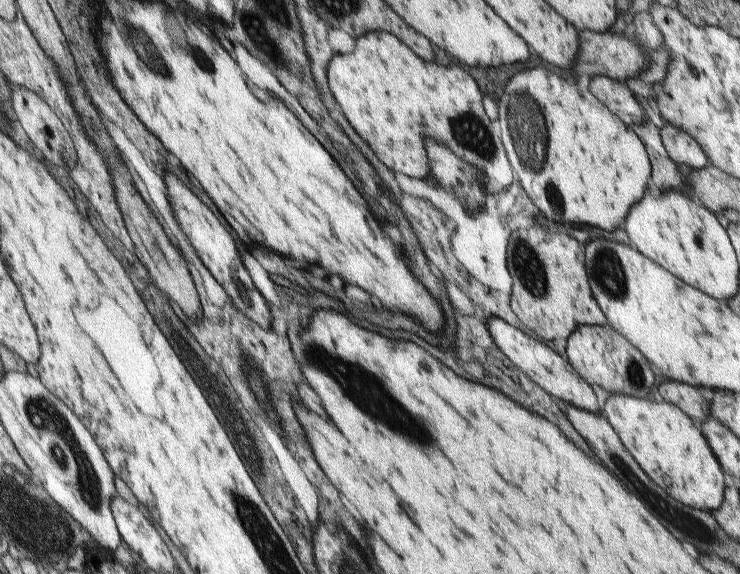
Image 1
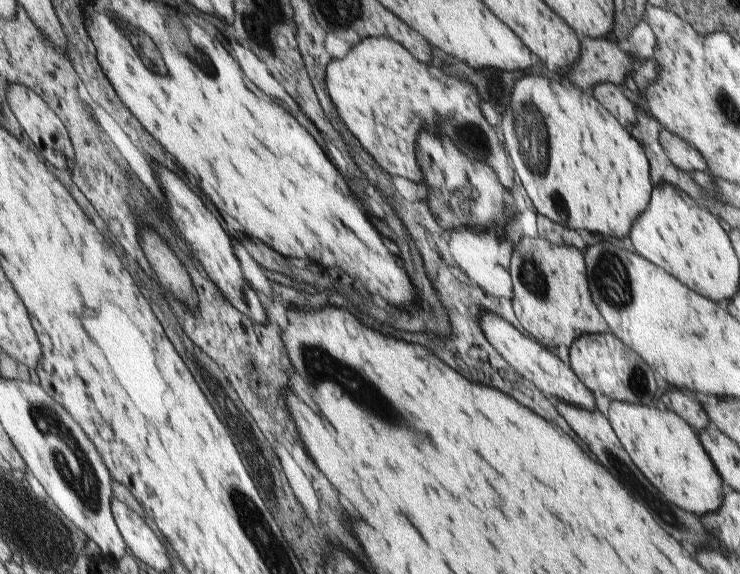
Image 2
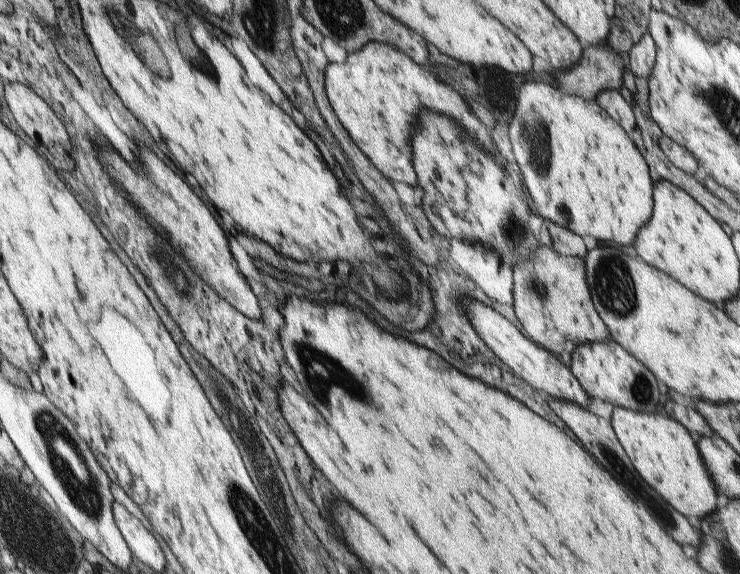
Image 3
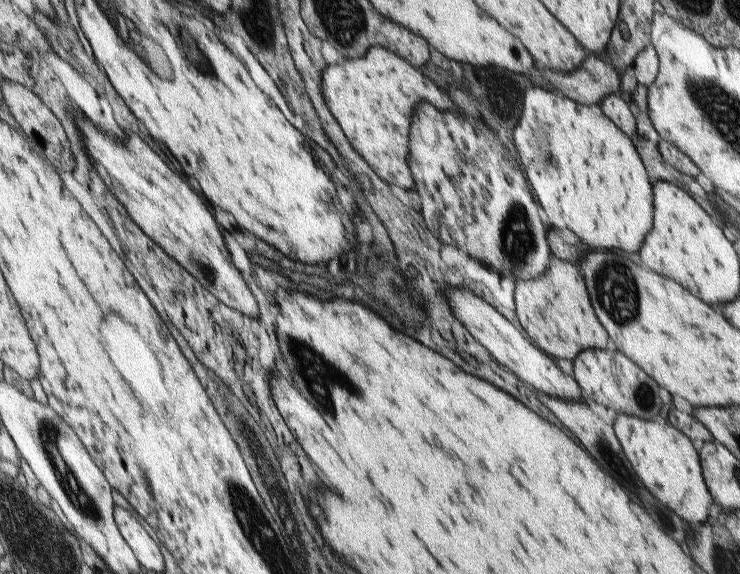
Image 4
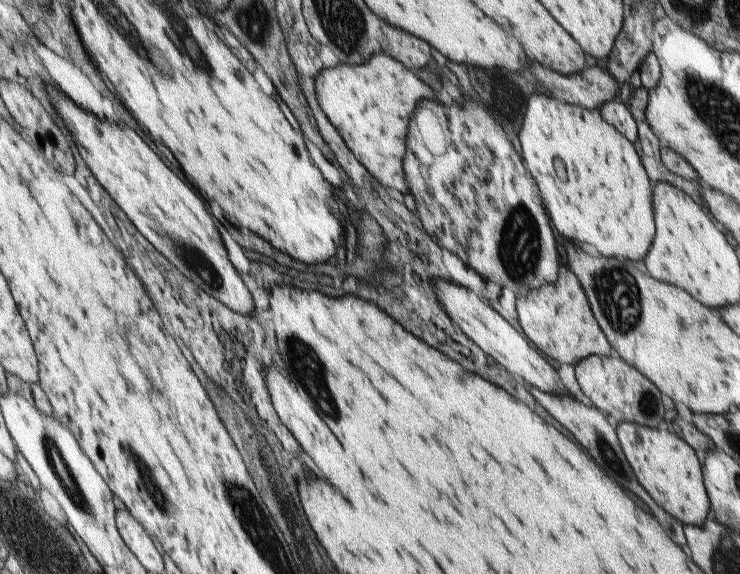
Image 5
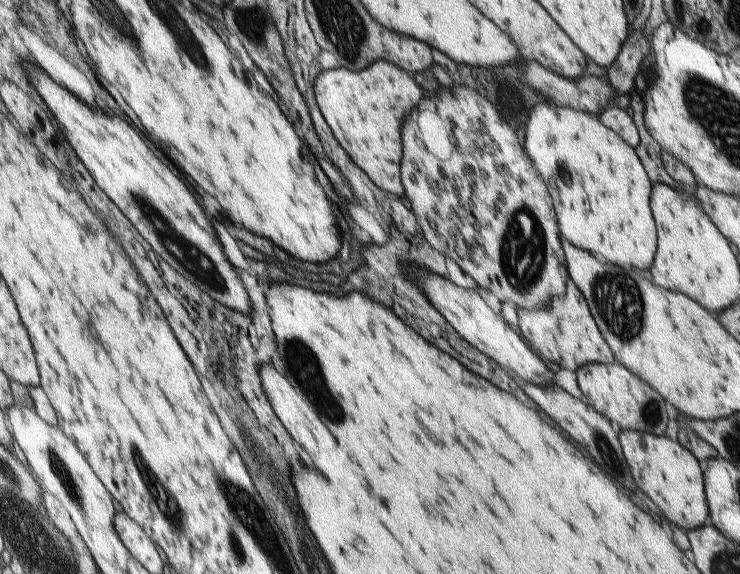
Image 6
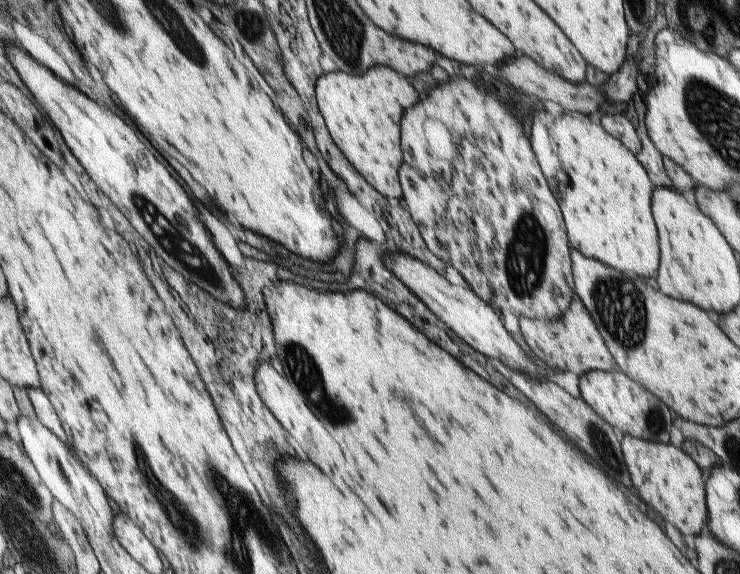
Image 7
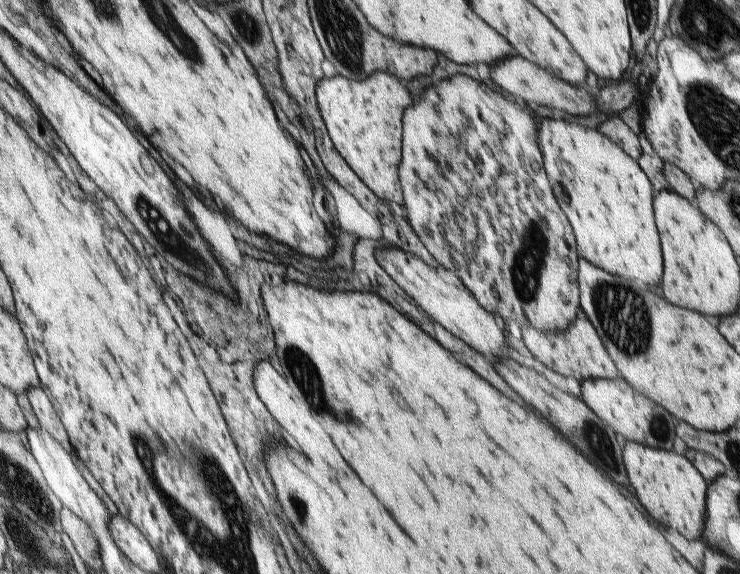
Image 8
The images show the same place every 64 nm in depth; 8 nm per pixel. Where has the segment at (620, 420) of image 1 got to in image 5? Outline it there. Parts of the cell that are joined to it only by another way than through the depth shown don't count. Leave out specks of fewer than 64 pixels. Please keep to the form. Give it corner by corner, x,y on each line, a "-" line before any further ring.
620,422
616,427
617,438
638,482
648,495
668,514
680,520
685,529
703,527
711,512
701,470
701,455
686,444
678,434
661,426
649,428
642,424

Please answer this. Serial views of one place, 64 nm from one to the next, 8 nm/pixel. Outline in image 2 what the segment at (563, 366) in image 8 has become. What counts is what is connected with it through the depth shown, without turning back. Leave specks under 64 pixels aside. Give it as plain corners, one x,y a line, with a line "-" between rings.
522,235
521,239
514,243
511,254
510,272
514,281
513,311
519,318
522,328
534,337
535,341
548,348
564,345
570,348
571,344
582,335
610,332
607,322
602,318
596,308
587,281
587,268
584,264
584,254
575,247
562,247
552,245
549,240
531,238

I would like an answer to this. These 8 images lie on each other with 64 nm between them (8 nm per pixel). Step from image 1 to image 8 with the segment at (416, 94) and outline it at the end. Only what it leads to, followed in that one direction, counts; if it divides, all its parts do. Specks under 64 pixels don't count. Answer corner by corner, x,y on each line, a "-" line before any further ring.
374,72
367,80
348,80
337,75
323,77
315,87
315,98
328,135
336,150
352,171
366,184
366,191
378,199
387,200
395,209
403,204
403,191
399,180
398,166
401,162
402,118
404,110
412,104
408,90
390,72

